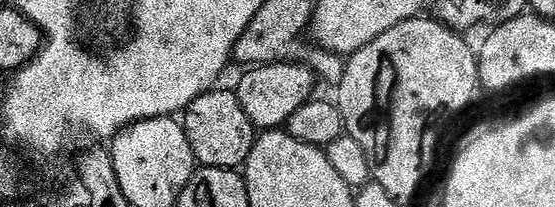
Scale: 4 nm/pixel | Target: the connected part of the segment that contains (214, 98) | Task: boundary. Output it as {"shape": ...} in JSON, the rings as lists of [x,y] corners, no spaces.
{"shape":[[[214,89],[204,91],[183,112],[183,126],[187,141],[191,141],[193,156],[202,167],[244,168],[247,157],[253,148],[255,128],[252,121],[243,113],[243,105],[232,90]]]}

